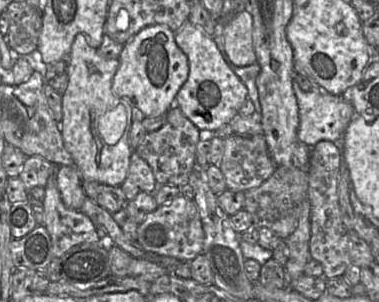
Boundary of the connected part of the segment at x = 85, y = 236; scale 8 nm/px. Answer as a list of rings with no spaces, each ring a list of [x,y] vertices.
[[[55,173],[45,186],[43,216],[42,225],[51,237],[54,258],[61,257],[74,246],[100,242],[91,220],[80,211],[69,209],[63,204]]]

